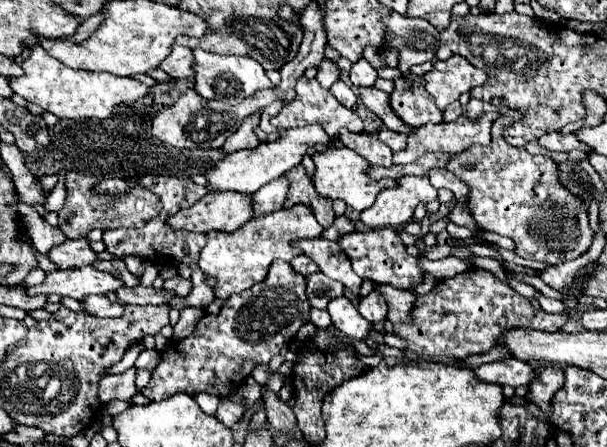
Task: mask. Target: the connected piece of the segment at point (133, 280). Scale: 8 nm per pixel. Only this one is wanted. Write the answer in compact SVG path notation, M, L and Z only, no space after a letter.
M115 259L115 261L97 261L95 267L101 269L101 271L109 271L111 275L119 277L119 279L125 283L125 287L133 287L133 285L139 285L139 283L141 283L137 277L133 277L133 275L127 271L125 263L121 263L119 259Z

